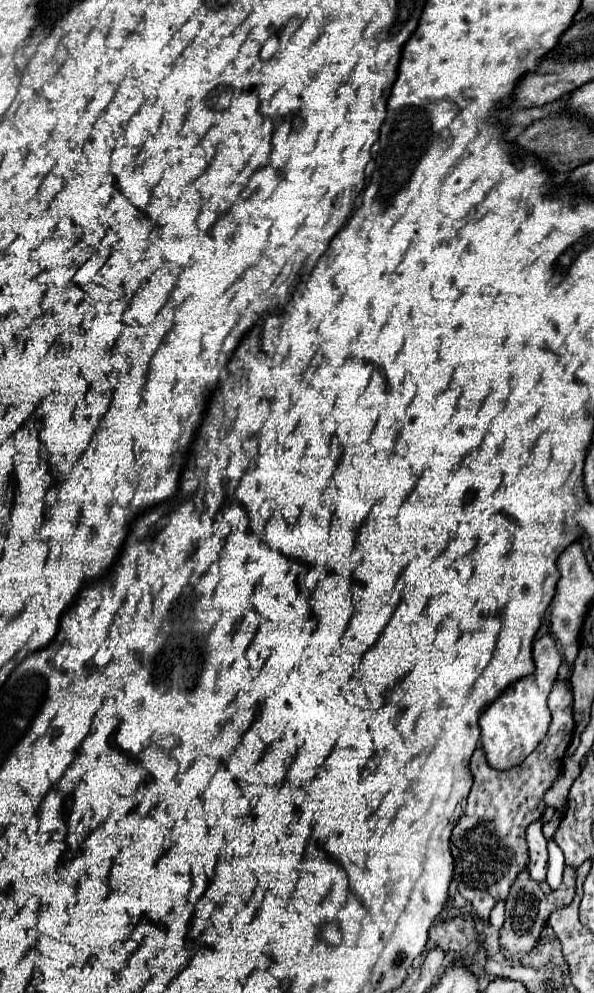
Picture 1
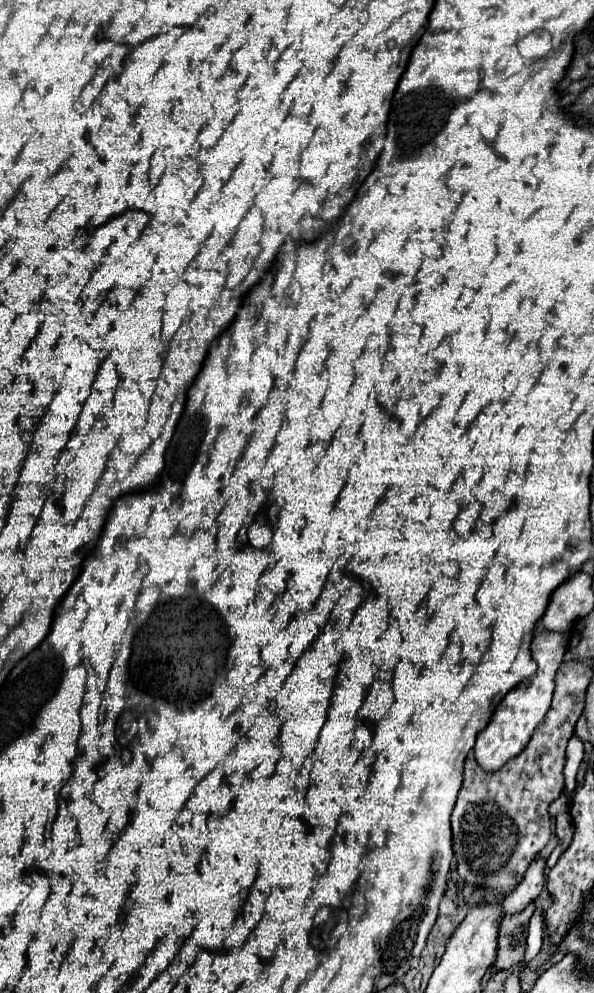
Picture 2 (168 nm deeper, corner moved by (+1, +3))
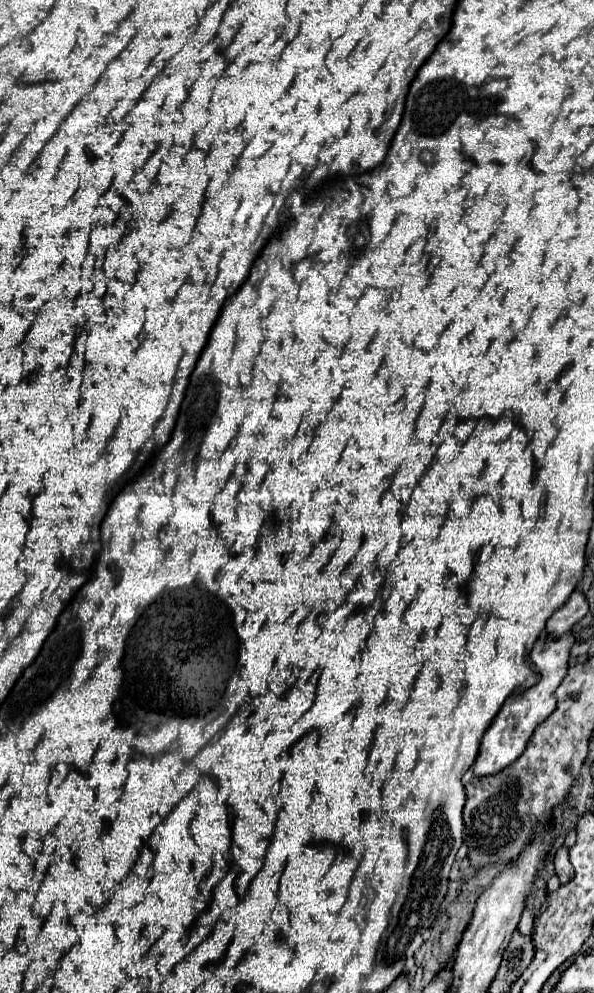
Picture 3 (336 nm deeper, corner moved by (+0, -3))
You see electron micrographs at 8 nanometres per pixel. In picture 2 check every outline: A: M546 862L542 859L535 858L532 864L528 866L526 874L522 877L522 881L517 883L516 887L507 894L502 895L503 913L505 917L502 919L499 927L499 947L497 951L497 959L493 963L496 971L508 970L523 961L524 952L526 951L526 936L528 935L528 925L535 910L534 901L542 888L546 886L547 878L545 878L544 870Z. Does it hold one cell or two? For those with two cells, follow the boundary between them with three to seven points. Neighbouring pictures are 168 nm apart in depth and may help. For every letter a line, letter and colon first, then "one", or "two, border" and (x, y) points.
A: two, border (533, 902), (530, 902), (520, 912), (505, 915)

